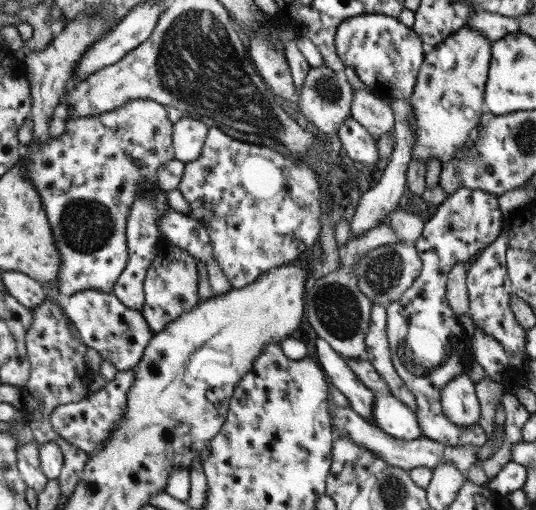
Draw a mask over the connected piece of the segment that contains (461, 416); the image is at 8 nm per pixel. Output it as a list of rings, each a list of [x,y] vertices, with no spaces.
[[[468,369],[440,389],[441,412],[456,426],[470,426],[479,417],[480,407],[475,395],[475,383],[468,379],[467,373]]]

